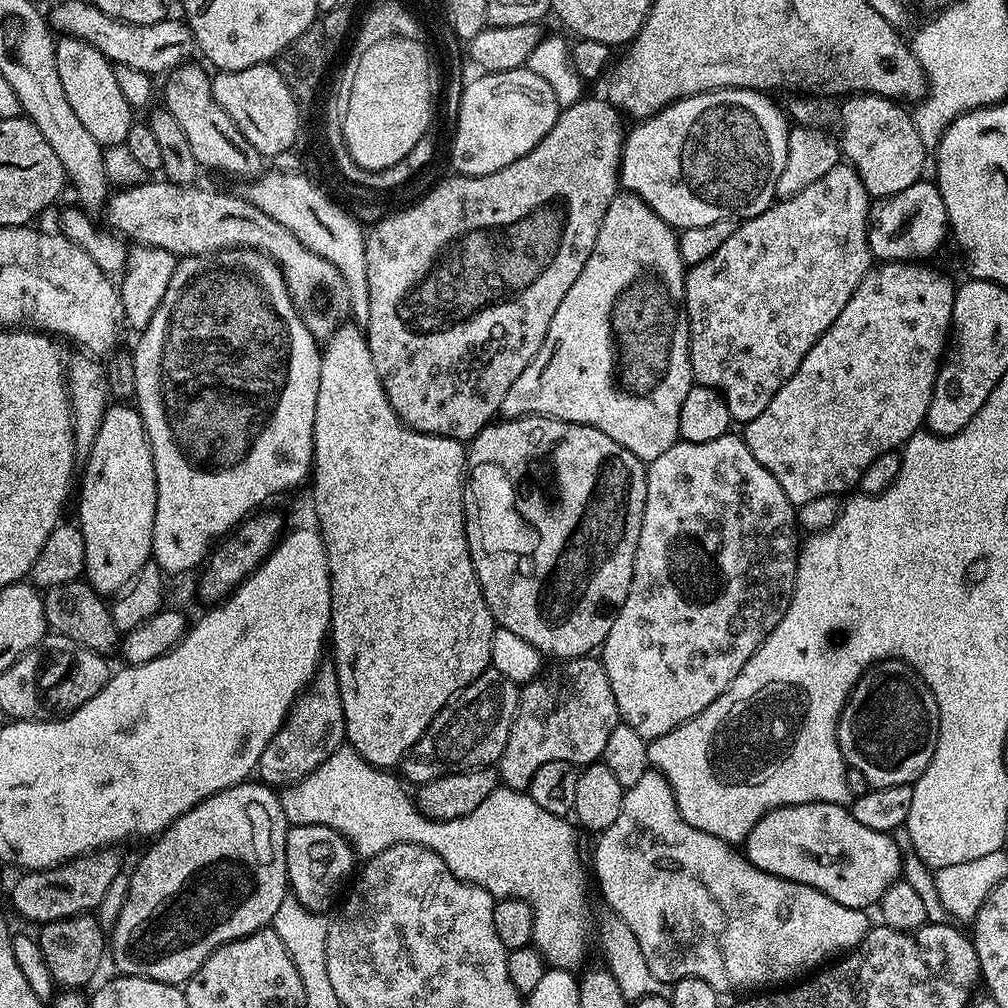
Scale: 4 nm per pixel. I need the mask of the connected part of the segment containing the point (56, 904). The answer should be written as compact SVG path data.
M101 848L99 852L89 852L86 856L67 860L57 868L25 871L21 875L24 877L12 888L13 910L35 926L95 913L102 898L106 898L106 890L110 890L110 882L121 875L120 856L116 852L119 851Z

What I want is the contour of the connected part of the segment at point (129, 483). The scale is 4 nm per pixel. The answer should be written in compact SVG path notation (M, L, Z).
M128 402L113 403L104 412L102 418L102 426L98 430L98 434L94 438L92 447L86 453L86 459L83 461L82 472L84 468L84 477L79 477L78 492L80 488L80 517L78 523L82 530L82 538L86 542L86 562L84 563L84 576L87 583L91 584L97 592L101 594L116 594L121 591L125 586L131 584L132 579L138 574L138 570L142 570L142 566L149 563L152 554L152 539L154 538L154 514L156 513L156 475L154 474L154 454L152 447L148 441L148 435L144 432L144 423L140 417L140 409L133 406Z

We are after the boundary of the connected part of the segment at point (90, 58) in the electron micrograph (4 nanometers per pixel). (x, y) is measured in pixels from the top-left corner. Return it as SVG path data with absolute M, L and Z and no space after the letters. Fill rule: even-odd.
M75 36L59 37L56 43L59 81L71 109L86 126L91 137L103 146L123 144L134 123L134 109L122 98L122 86L118 86L116 70L111 60L106 59L85 40Z

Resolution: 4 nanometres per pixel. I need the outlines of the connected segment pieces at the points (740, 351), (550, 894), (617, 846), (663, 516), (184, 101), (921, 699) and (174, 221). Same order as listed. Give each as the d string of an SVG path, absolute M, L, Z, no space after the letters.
M841 162L833 166L818 182L812 182L798 194L794 194L789 200L777 199L772 207L766 209L762 214L751 216L750 219L737 223L734 234L706 258L706 262L698 262L691 265L684 274L684 308L688 311L688 349L690 350L690 366L692 367L692 379L697 385L717 389L724 397L726 406L730 410L733 421L746 425L766 406L770 406L770 398L782 390L782 386L798 370L802 358L818 342L818 338L842 314L842 306L850 302L854 290L862 282L862 278L867 274L869 268L873 267L874 257L868 249L868 209L870 207L870 197L862 178L852 168L851 164Z
M341 746L305 779L283 789L280 797L284 816L292 826L322 825L335 830L347 838L353 853L360 858L377 856L399 844L417 844L434 850L458 879L476 884L494 898L528 901L534 914L534 947L551 967L575 970L584 960L584 919L588 916L584 887L590 884L589 877L584 877L584 864L576 845L577 829L565 817L542 810L527 791L503 786L496 787L478 810L470 810L462 818L431 820L420 811L415 799L404 793L405 785L396 784L392 775L391 771L367 764L351 746Z
M649 770L642 774L642 778L638 778L638 782L632 788L625 791L622 814L618 814L614 826L599 833L597 840L600 841L597 842L596 853L592 856L596 870L594 884L600 887L605 902L616 911L615 915L622 918L628 925L628 929L634 934L634 938L638 938L638 946L642 946L642 954L650 966L650 974L654 974L654 978L665 982L675 982L693 976L702 978L702 982L710 982L710 986L714 986L714 990L721 994L727 994L727 992L748 994L756 989L767 989L769 986L784 986L789 982L799 981L805 974L815 973L817 969L827 965L833 958L857 948L870 927L869 913L865 909L847 908L842 906L842 902L834 902L826 894L822 894L810 886L766 874L762 870L758 870L758 866L751 864L743 851L737 850L724 840L714 838L703 827L686 823L676 805L673 781L662 772Z
M729 434L722 438L714 438L714 442L686 442L680 440L666 454L650 461L646 468L646 506L642 514L642 530L638 534L638 550L634 558L634 574L630 582L630 590L626 594L626 602L618 610L614 618L614 626L610 626L610 634L606 634L598 659L604 665L606 678L610 678L610 688L614 690L614 700L618 702L620 719L623 723L634 726L638 734L646 741L662 738L662 734L670 734L678 726L682 726L690 718L702 714L714 698L718 698L738 678L742 666L750 662L754 650L762 646L762 642L782 622L786 610L792 601L792 591L796 585L798 567L798 540L796 544L796 520L792 517L794 505L790 498L778 486L778 478L750 454L750 446L746 446L743 435Z
M185 62L167 80L169 82L164 92L163 105L185 131L190 150L201 167L246 178L245 180L258 176L263 169L264 158L256 148L250 146L238 126L234 125L233 119L218 105L213 96L209 71L207 73L196 62Z
M879 660L877 664L865 670L860 675L858 682L852 687L852 693L848 695L848 700L844 704L844 708L840 711L840 717L836 723L836 737L838 738L838 746L844 755L844 762L847 767L859 770L866 778L866 782L872 788L889 788L890 786L898 786L899 784L913 785L920 779L922 773L928 771L928 763L930 758L934 758L934 746L938 746L938 730L940 729L940 719L938 718L938 702L934 698L934 694L926 686L926 682L912 669L909 664L905 664L902 660Z
M156 178L157 180L151 184L151 182L145 182L142 184L135 184L130 188L121 188L119 190L113 191L107 200L106 213L108 212L108 220L113 224L111 227L115 229L121 237L127 238L129 236L132 242L136 244L145 244L151 248L161 248L167 252L171 252L173 256L177 258L200 258L205 254L216 254L221 250L231 250L237 246L243 246L246 248L251 248L257 252L263 252L265 256L270 260L275 260L276 265L280 268L280 273L284 275L284 281L288 287L288 293L292 299L292 305L296 307L296 313L302 318L302 322L306 326L306 330L310 330L310 334L314 337L317 342L326 342L330 339L341 324L345 323L346 313L349 311L350 304L346 299L346 285L342 274L337 268L330 262L326 262L326 258L322 258L318 254L314 254L310 250L306 250L306 246L302 246L298 242L298 238L290 230L286 230L286 226L282 226L278 222L274 222L274 218L270 218L266 214L262 214L262 210L258 210L256 206L250 203L247 198L243 195L231 196L228 192L211 192L208 188L200 188L201 186L189 186L187 184L170 184L167 180L163 178Z

